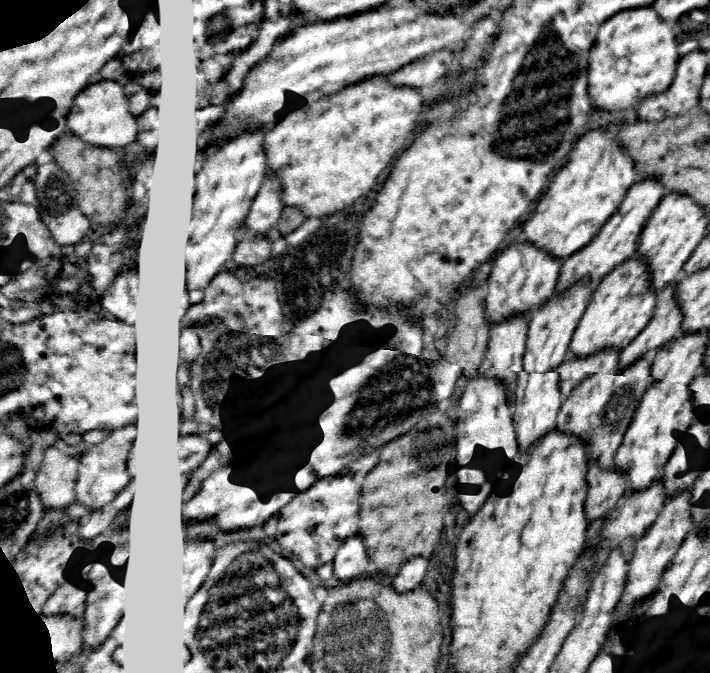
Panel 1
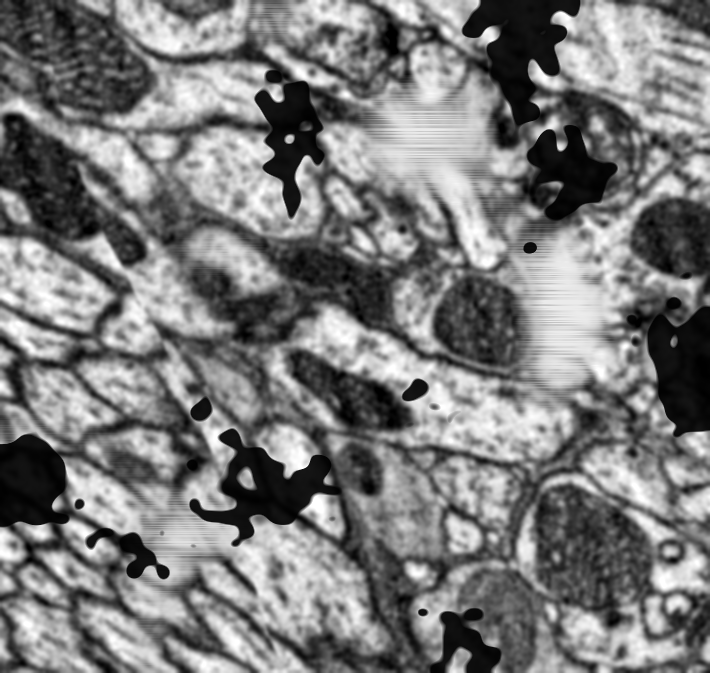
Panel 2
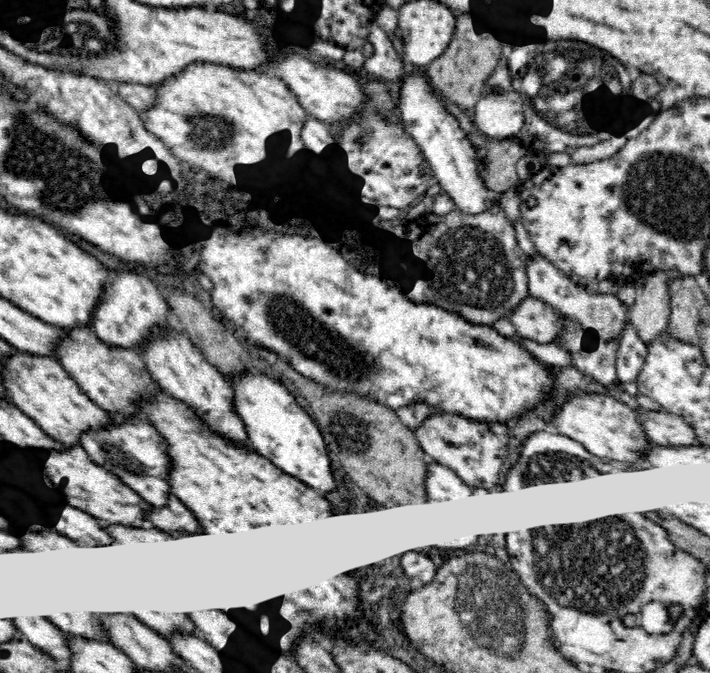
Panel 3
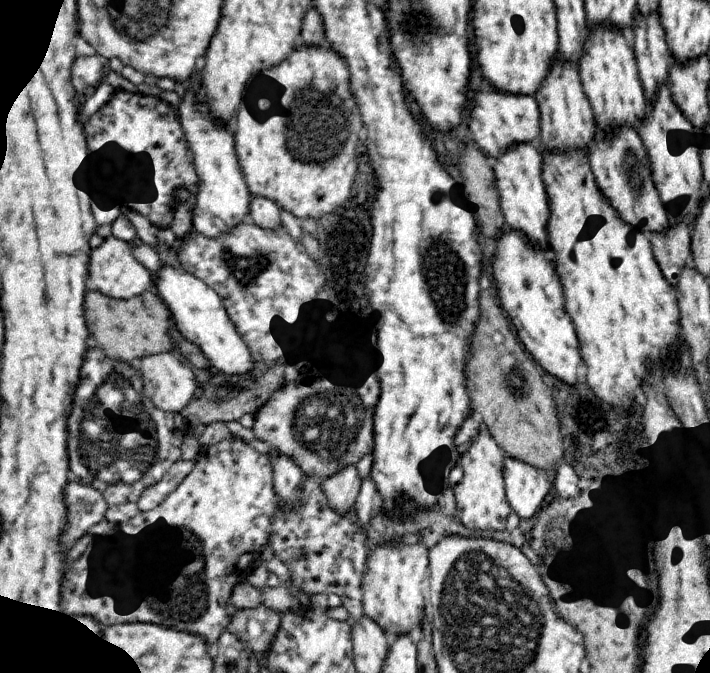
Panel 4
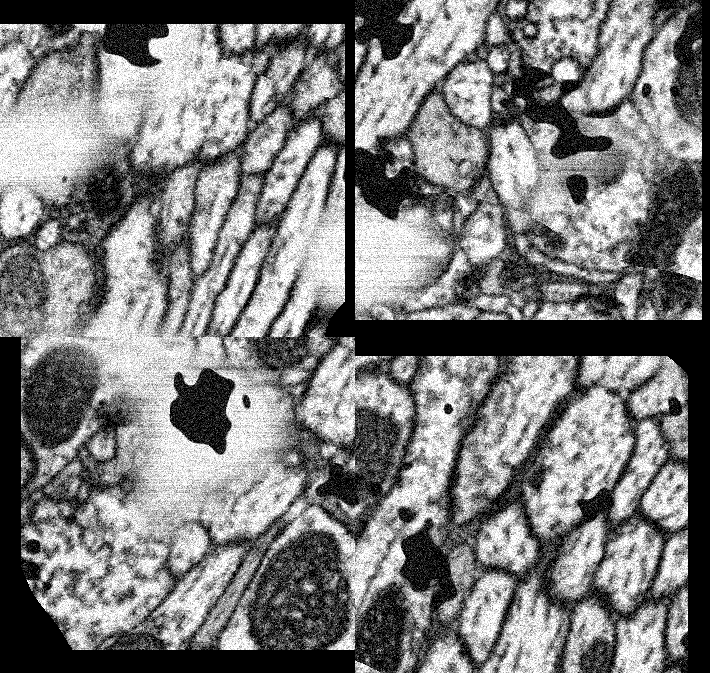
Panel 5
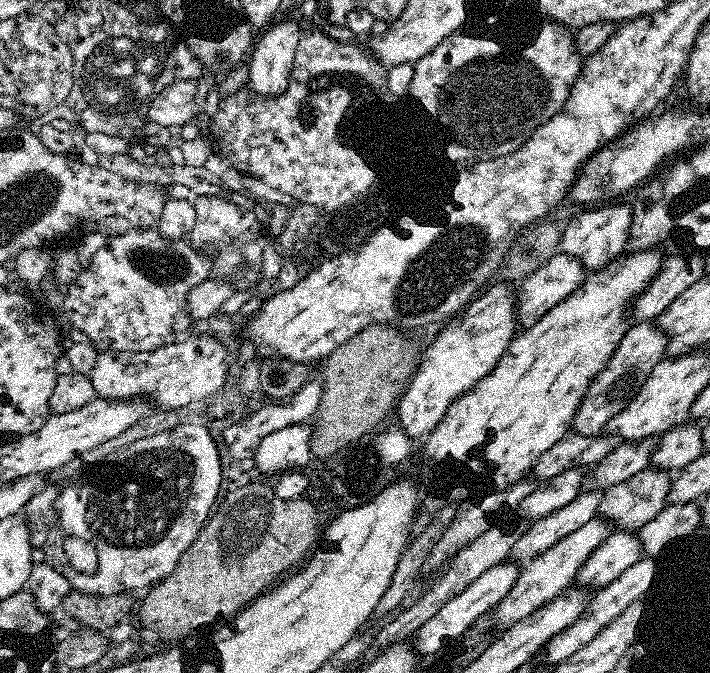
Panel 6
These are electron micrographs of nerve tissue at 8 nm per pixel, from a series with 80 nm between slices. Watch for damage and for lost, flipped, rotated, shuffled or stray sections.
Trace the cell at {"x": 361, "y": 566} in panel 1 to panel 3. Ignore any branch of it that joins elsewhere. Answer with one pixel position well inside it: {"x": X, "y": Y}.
{"x": 446, "y": 492}

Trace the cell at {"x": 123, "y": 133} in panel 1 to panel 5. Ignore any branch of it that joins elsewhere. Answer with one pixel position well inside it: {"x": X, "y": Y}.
{"x": 468, "y": 90}

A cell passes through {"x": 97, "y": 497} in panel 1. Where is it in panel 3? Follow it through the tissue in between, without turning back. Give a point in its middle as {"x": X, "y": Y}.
{"x": 603, "y": 317}

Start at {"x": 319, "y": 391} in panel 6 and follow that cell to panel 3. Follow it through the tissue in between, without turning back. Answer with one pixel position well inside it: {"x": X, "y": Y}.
{"x": 469, "y": 449}

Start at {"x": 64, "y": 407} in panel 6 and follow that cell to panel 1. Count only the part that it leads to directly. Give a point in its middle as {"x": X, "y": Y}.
{"x": 70, "y": 598}

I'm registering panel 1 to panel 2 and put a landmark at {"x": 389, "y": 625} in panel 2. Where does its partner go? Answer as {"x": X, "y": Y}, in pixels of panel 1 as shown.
{"x": 458, "y": 601}

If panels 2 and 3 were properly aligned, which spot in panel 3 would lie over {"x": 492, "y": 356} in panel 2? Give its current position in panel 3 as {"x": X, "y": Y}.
{"x": 481, "y": 305}

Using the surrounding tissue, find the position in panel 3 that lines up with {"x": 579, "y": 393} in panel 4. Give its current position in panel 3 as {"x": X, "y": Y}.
{"x": 331, "y": 491}

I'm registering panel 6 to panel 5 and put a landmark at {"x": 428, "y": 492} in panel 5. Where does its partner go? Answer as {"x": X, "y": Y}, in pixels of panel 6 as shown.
{"x": 542, "y": 170}

